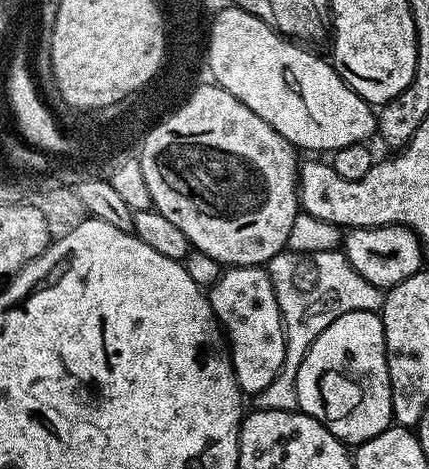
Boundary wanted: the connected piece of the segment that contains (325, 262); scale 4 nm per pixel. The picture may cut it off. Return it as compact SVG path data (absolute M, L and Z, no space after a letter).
M286 249L269 259L267 270L279 301L281 319L285 322L285 364L275 381L255 396L255 403L262 411L296 411L299 365L307 349L311 349L315 337L319 337L331 321L343 317L343 313L380 312L385 304L385 291L359 277L359 273L355 273L345 260L344 250L341 249L323 253L299 253Z

